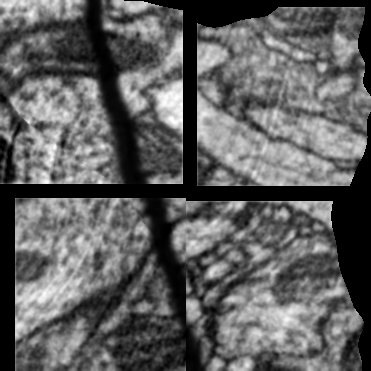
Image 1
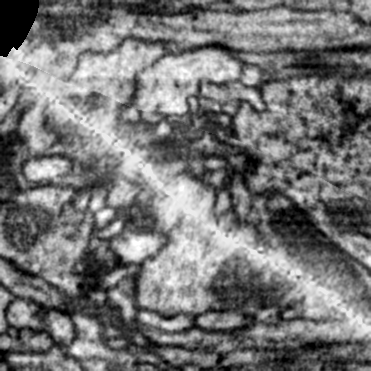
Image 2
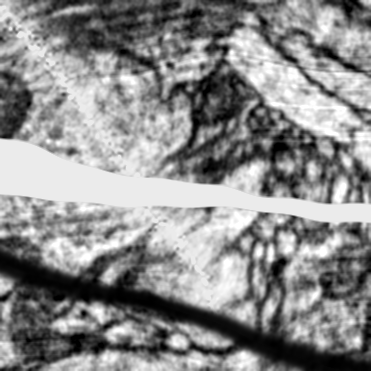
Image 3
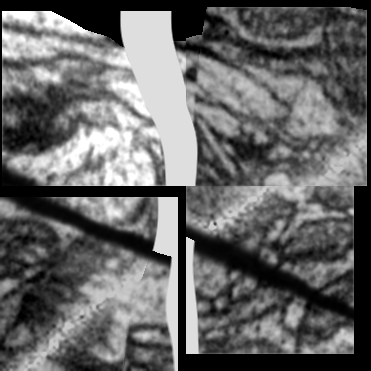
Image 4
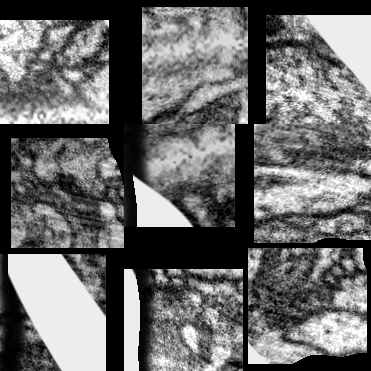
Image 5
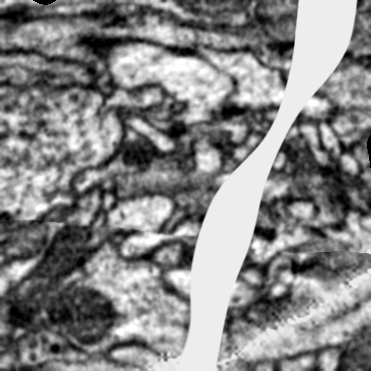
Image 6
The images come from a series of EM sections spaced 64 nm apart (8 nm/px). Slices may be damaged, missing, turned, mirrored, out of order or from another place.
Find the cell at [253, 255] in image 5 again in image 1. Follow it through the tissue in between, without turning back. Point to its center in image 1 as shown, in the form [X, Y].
[238, 369]

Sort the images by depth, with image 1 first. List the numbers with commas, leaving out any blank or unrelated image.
1, 3, 2, 6, 4, 5

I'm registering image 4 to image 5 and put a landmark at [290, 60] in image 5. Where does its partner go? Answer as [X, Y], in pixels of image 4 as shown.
[72, 136]

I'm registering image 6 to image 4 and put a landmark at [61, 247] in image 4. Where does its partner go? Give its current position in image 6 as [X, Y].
[53, 230]

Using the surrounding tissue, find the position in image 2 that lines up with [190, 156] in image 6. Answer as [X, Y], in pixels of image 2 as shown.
[150, 139]

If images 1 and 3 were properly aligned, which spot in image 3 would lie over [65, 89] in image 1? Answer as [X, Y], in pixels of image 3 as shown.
[88, 71]

